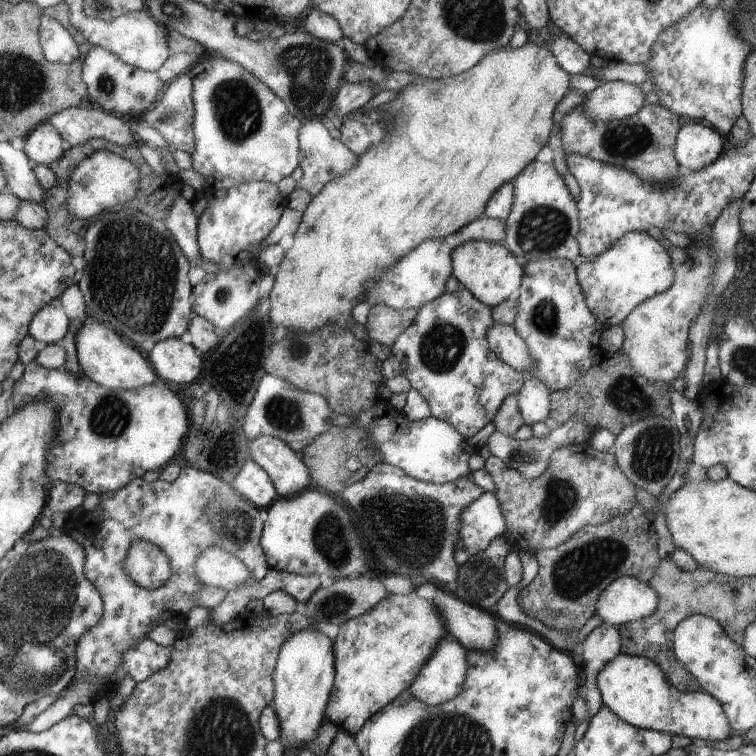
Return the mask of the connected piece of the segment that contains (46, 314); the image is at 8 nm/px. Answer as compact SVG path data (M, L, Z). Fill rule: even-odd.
M59 297L34 315L29 335L36 341L51 345L54 342L62 342L62 338L68 334L68 328L70 319L66 316Z

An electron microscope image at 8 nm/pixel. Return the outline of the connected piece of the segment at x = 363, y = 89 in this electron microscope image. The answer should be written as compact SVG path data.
M371 81L342 84L333 100L331 110L341 118L349 112L362 109L377 94Z

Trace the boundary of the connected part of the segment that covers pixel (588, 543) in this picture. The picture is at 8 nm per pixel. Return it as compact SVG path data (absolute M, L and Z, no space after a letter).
M636 504L634 508L624 514L618 515L601 525L586 525L574 533L561 545L535 551L539 561L539 574L519 593L519 607L526 616L545 624L549 629L573 633L582 630L582 626L597 612L597 604L601 592L623 576L638 577L648 582L654 578L656 568L661 564L661 558L656 552L658 535L655 531L654 515L650 515Z

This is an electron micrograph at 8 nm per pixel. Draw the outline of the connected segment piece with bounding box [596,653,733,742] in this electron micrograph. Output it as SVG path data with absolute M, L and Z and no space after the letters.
M621 653L608 663L600 665L596 678L598 690L602 696L603 704L616 716L625 720L628 724L641 729L650 729L661 733L676 736L688 736L693 740L711 740L720 742L728 740L733 732L732 724L728 724L724 705L717 698L702 690L682 692L672 685L665 671L648 657Z

